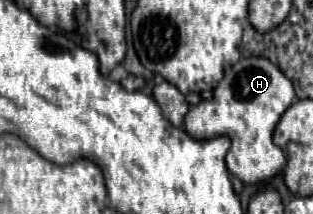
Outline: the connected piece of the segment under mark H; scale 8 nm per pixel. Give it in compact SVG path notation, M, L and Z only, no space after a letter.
M263 57L239 59L223 81L213 89L213 99L193 105L185 117L185 131L193 139L213 139L225 135L231 139L227 169L243 183L255 185L267 181L285 169L285 153L273 143L273 129L281 115L293 105L295 91L291 81Z

